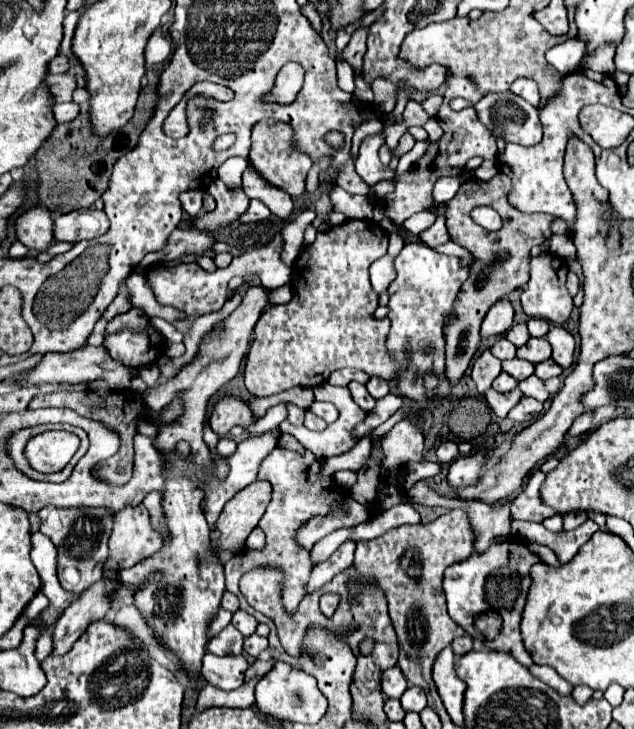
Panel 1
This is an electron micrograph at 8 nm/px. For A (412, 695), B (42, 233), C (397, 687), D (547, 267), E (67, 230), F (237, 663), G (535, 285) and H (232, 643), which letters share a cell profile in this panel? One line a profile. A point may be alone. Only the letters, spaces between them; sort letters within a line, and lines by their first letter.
A
B
C
D G
E
F
H

